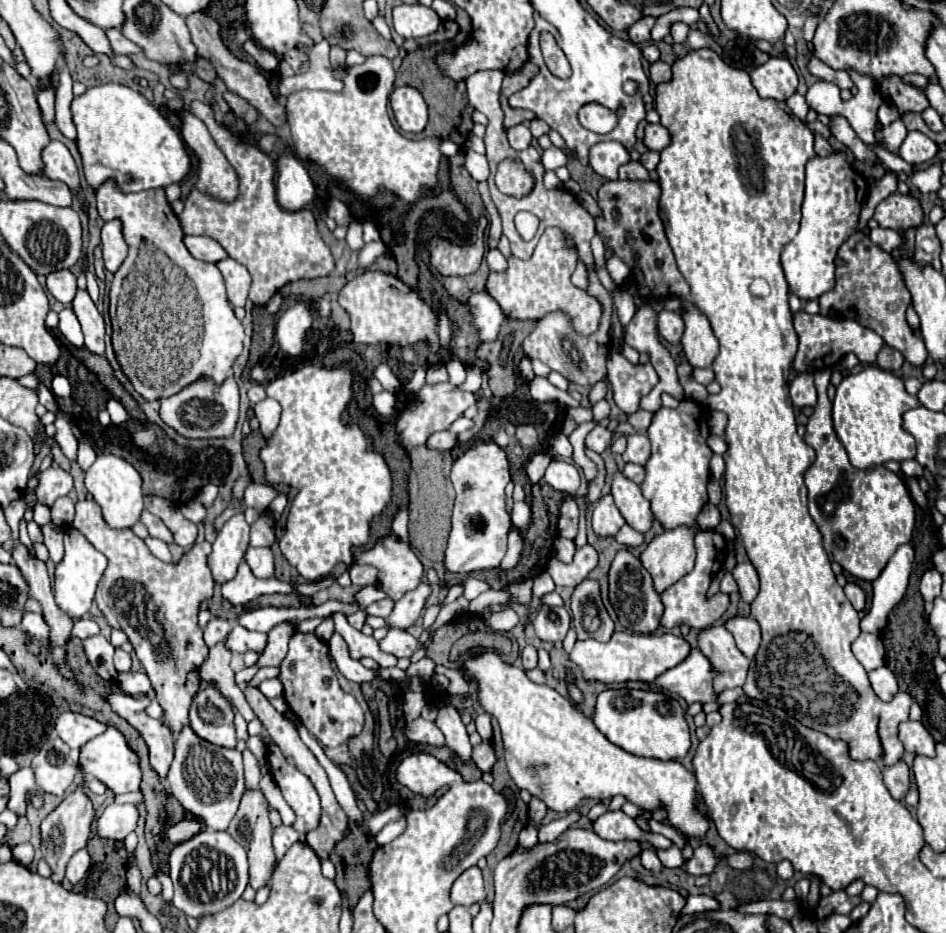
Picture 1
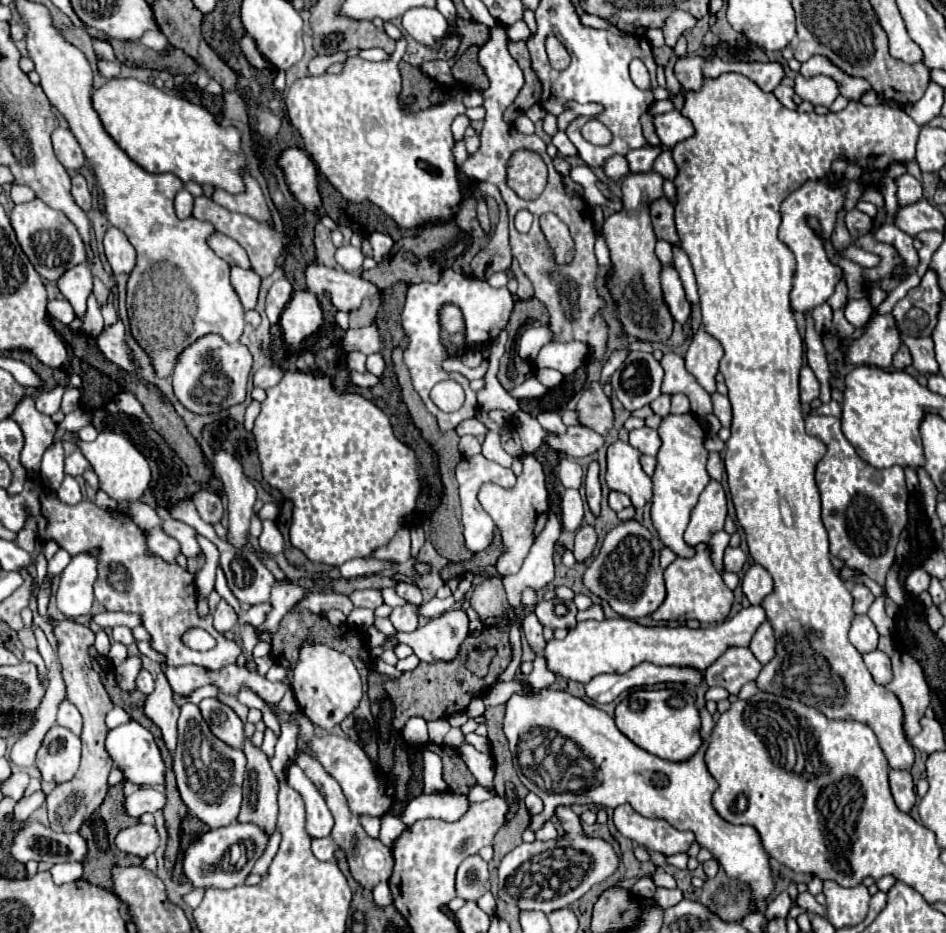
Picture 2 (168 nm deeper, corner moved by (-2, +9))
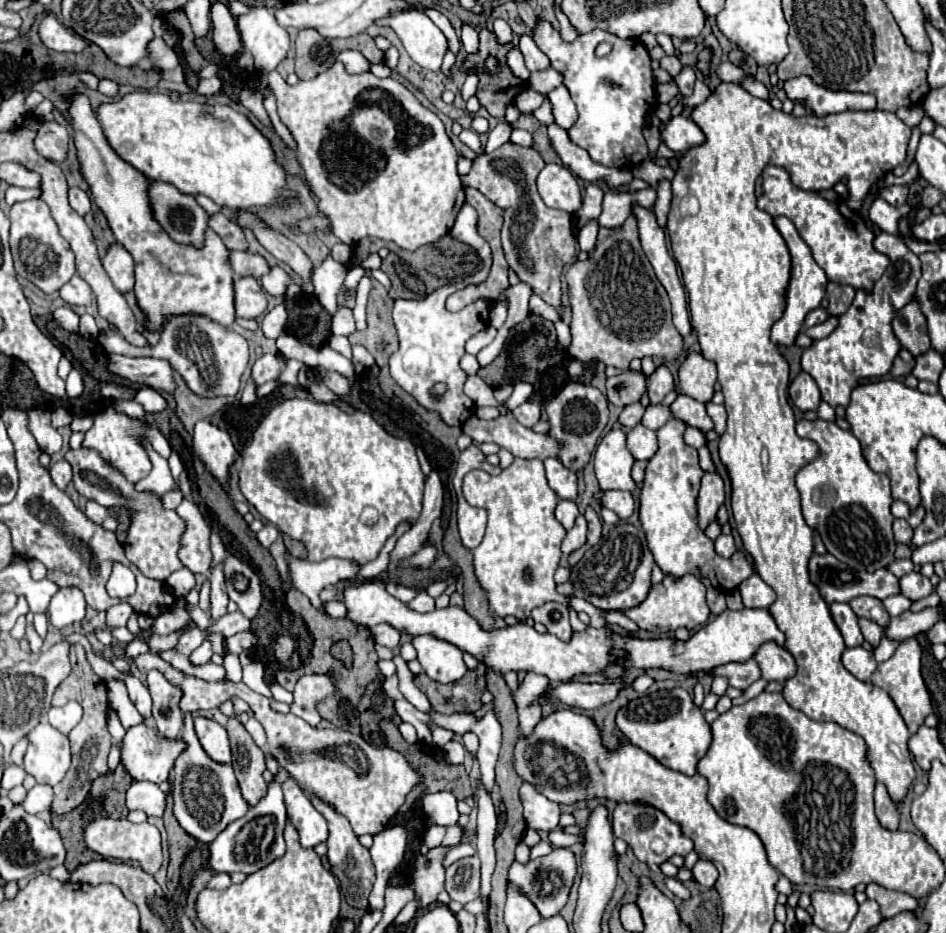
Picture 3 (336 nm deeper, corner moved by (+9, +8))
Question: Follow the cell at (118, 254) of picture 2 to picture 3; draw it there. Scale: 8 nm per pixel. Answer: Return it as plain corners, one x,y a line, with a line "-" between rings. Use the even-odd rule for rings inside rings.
118,243
110,245
110,249
106,251
106,255
102,259
102,265
118,291
122,291
122,293
132,291
132,287
134,287
134,259
122,245
118,245

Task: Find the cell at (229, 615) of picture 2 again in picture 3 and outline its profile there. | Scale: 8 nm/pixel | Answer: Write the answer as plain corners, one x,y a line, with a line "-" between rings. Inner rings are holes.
218,565
212,575
212,593
210,593
210,617
216,621
220,617
226,615
226,605
228,605
228,595
226,595
226,587
224,587
224,573
222,573
222,565

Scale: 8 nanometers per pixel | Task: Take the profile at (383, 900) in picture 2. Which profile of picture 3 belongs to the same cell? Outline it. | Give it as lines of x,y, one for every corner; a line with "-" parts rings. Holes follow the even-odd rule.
388,825
382,833
374,835
370,855
376,867
376,881
368,897
370,909
384,907
384,891
390,875
398,869
406,853
406,829
402,825

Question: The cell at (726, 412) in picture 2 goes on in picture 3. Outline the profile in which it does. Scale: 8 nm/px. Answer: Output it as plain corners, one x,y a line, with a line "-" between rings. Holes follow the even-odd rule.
710,401
710,403
706,403
706,413
708,413
710,419
714,421
714,431
716,431
718,435
722,435
724,429
726,429
726,409
724,409
724,405
714,405
714,403

